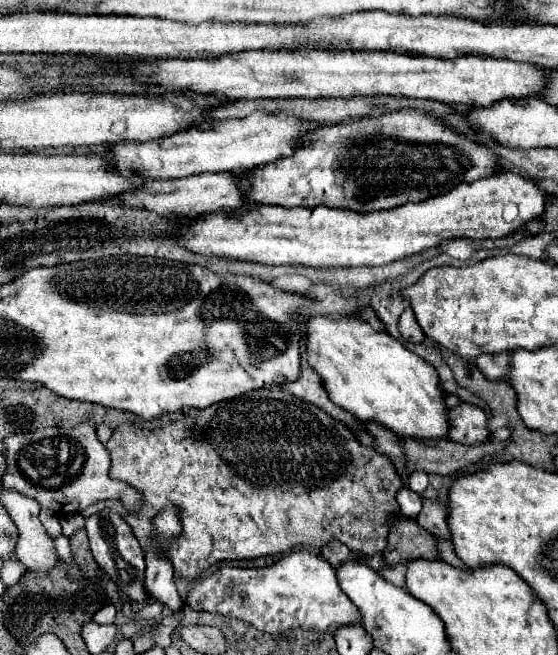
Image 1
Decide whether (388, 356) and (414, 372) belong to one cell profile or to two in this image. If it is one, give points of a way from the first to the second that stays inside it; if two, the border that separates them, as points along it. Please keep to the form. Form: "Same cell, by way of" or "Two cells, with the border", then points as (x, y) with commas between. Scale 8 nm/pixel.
Same cell, by way of (402, 366)

